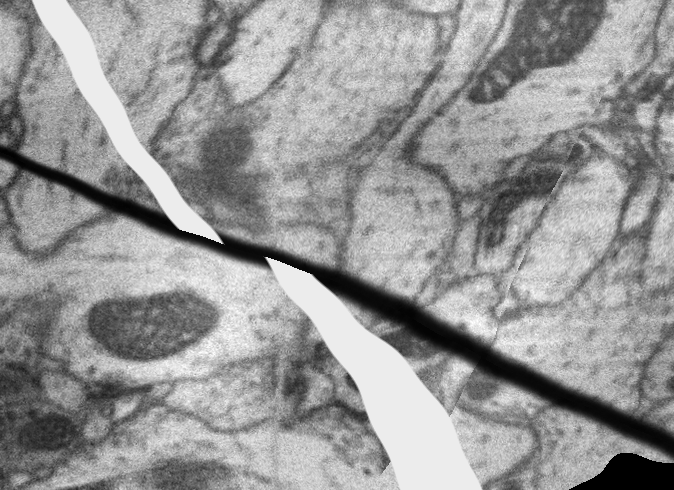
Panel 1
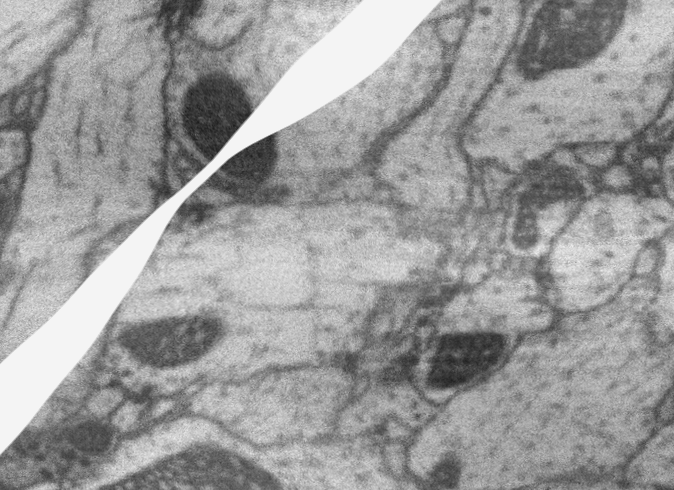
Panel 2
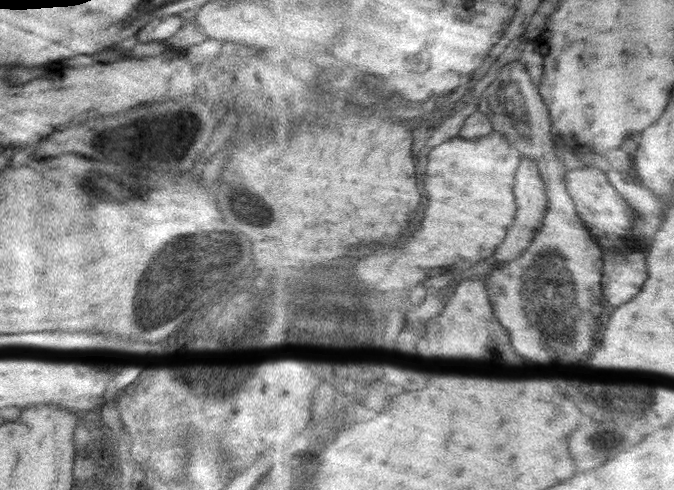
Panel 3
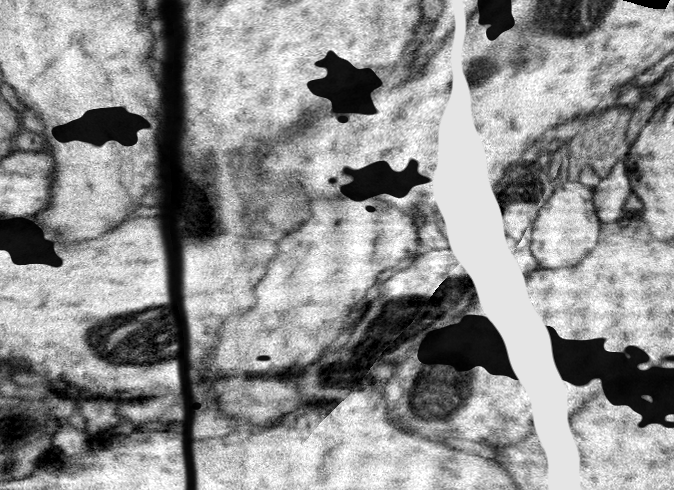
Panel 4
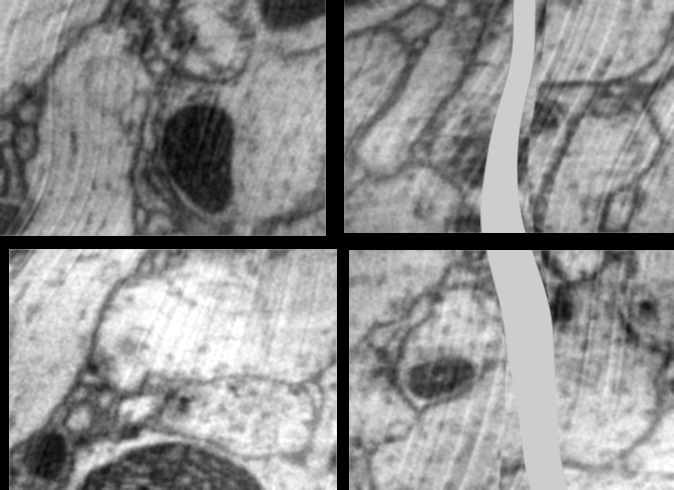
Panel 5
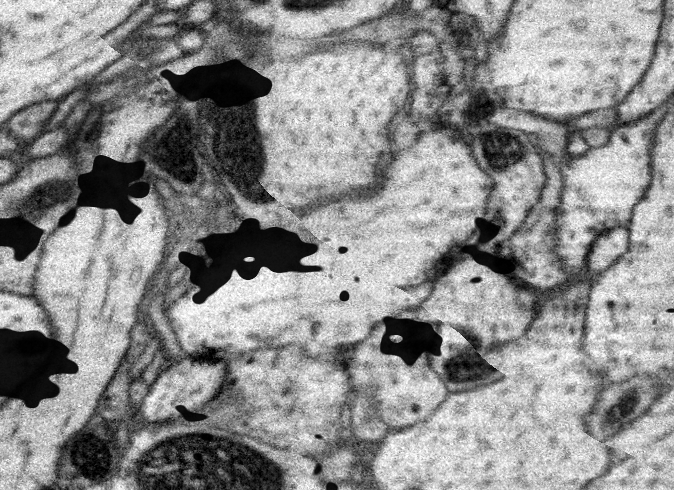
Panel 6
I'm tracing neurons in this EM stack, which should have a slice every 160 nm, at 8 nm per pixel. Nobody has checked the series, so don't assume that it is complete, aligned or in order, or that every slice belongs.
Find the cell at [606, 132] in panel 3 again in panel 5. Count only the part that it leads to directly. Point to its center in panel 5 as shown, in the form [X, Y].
[562, 29]

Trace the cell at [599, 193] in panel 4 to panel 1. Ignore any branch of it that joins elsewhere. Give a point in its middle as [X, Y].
[639, 210]

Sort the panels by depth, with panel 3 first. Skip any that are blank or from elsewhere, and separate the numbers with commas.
3, 6, 5, 2, 1, 4

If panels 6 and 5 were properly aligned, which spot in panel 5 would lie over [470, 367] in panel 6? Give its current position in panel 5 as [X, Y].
[445, 387]

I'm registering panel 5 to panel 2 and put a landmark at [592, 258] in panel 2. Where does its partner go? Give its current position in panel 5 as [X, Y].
[571, 195]

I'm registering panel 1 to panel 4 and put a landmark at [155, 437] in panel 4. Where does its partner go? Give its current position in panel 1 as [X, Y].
[168, 427]

